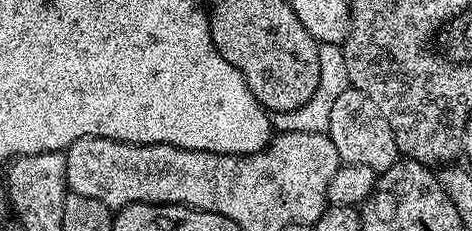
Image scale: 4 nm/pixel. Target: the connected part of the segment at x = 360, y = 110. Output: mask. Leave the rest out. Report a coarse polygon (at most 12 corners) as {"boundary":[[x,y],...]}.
{"boundary":[[351,87],[327,132],[346,165],[380,175],[399,159],[391,123]]}

